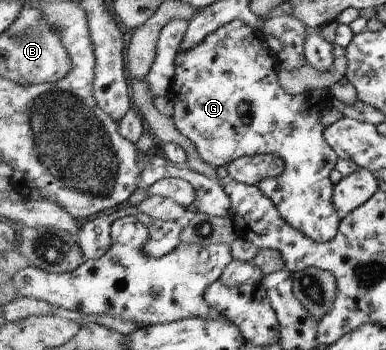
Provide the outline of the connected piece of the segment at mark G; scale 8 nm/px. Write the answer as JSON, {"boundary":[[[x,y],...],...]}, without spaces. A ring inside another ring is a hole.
{"boundary":[[[237,19],[230,21],[229,25],[221,27],[219,31],[211,33],[201,45],[189,49],[187,53],[185,53],[185,51],[179,51],[176,64],[176,78],[169,95],[169,98],[174,102],[175,123],[181,130],[181,133],[187,135],[187,137],[189,137],[189,139],[197,146],[202,159],[213,167],[228,168],[229,163],[243,156],[263,154],[278,155],[285,162],[283,173],[276,178],[263,179],[263,181],[257,183],[257,187],[260,188],[269,199],[272,199],[273,203],[276,203],[277,211],[280,211],[281,217],[283,217],[287,223],[292,224],[294,228],[297,228],[297,231],[301,231],[303,235],[309,236],[309,239],[318,242],[328,242],[335,238],[339,230],[341,219],[340,215],[337,215],[335,205],[333,205],[333,183],[329,181],[329,175],[331,175],[331,171],[333,171],[333,167],[335,167],[337,152],[333,151],[332,147],[329,147],[328,140],[323,137],[323,129],[325,129],[325,127],[323,127],[323,123],[321,123],[321,115],[319,115],[319,111],[325,111],[325,109],[331,105],[331,95],[329,95],[330,88],[312,89],[306,91],[304,94],[296,96],[285,93],[285,91],[281,89],[279,83],[277,83],[279,65],[272,50],[265,44],[265,40],[262,38],[260,32],[255,31],[252,27],[245,25],[243,21]]]}

